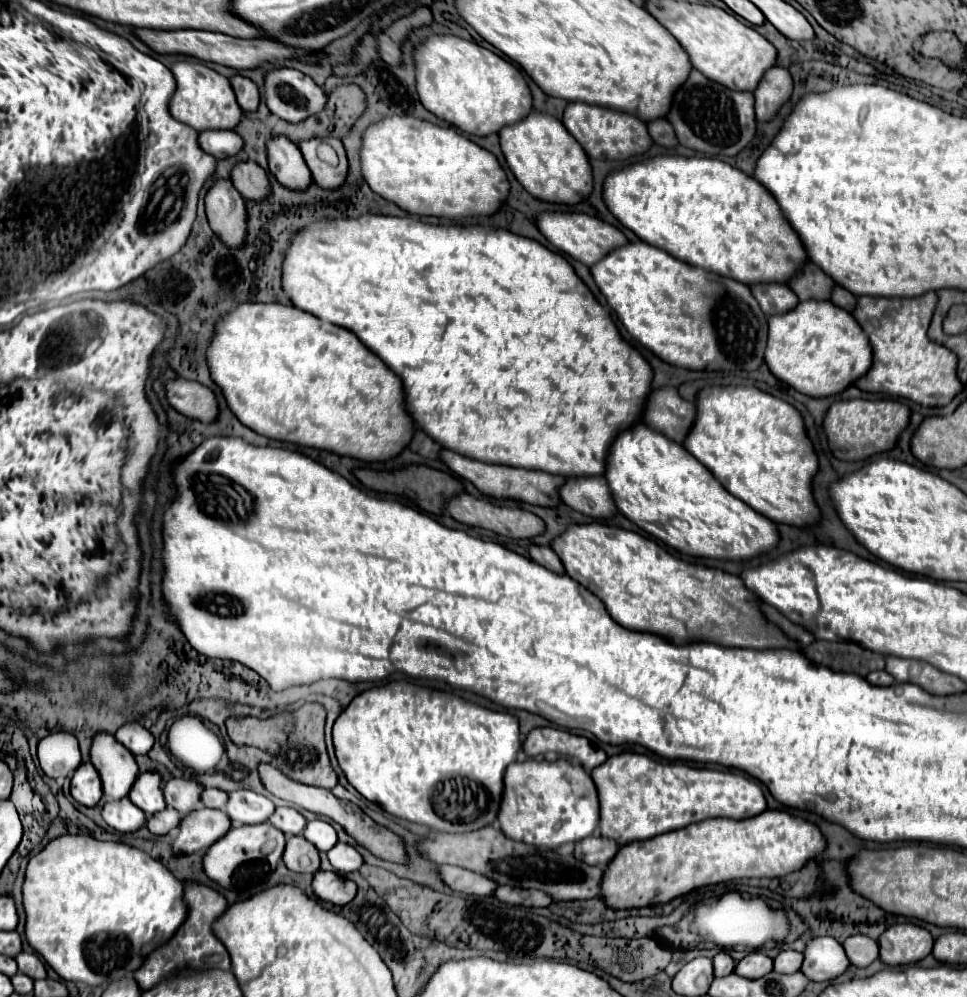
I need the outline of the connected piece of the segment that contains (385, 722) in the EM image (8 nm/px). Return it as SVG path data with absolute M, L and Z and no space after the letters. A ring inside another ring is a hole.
M407 681L388 682L387 685L374 686L373 689L363 691L361 695L357 695L347 709L343 709L343 713L337 717L335 725L333 725L333 745L335 745L335 755L339 761L339 767L343 769L347 781L371 803L381 805L383 811L399 817L399 819L407 819L413 823L421 823L427 825L435 831L441 833L469 833L475 829L483 829L493 825L493 821L497 819L499 813L499 805L503 799L503 777L505 777L505 769L507 765L517 761L517 753L521 751L521 739L519 739L519 723L513 715L503 713L503 711L491 711L479 705L473 705L457 695L451 693L443 693L437 689L427 689L427 687L415 687L413 683Z

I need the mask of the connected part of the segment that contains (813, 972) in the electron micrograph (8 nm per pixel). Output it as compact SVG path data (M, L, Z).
M813 937L803 951L801 971L811 981L829 981L839 977L849 965L845 949L833 937Z

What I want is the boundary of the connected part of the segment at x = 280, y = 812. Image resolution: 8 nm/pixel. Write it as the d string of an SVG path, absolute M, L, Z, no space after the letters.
M277 807L275 813L269 817L269 823L275 825L285 835L301 835L305 827L305 817L293 807Z

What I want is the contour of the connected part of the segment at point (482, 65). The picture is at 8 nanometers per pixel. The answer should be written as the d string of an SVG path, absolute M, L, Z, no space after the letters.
M445 33L427 35L413 51L415 87L427 111L471 135L491 135L519 121L533 105L521 71L497 53Z

